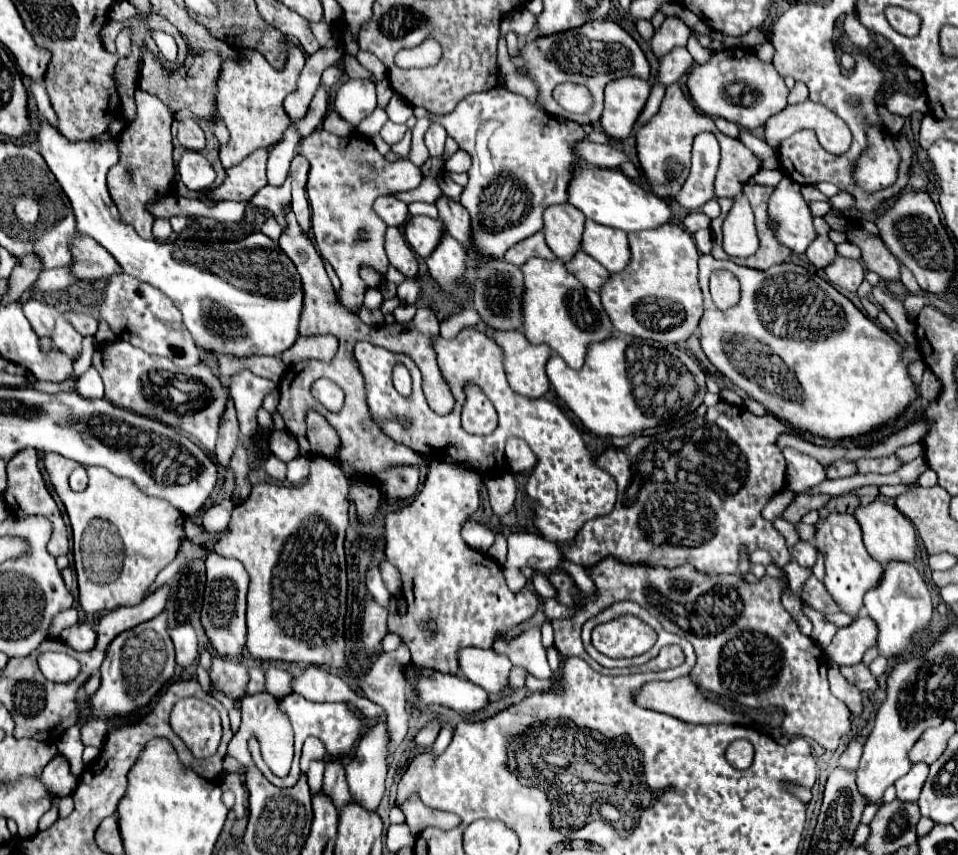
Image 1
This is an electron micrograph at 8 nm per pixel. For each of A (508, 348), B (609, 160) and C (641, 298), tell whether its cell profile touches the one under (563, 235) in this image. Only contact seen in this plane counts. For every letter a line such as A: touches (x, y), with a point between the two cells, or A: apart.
A: apart
B: apart
C: apart

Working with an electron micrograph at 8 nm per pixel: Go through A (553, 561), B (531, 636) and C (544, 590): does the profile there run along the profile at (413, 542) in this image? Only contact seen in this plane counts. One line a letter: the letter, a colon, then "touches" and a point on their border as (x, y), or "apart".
A: touches (508, 585)
B: touches (496, 637)
C: touches (535, 592)

